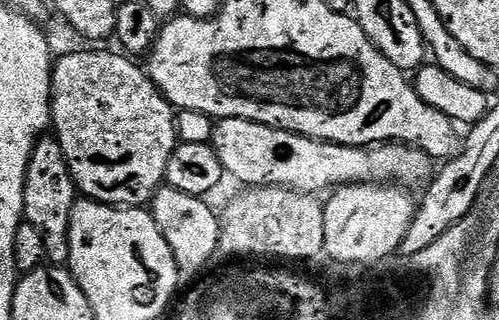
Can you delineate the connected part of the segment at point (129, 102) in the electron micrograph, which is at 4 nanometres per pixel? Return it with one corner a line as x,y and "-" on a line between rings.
91,49
95,51
75,51
72,55
63,55
54,60
51,69
51,121
53,124
54,138
58,139
63,157
66,159
71,176
75,182
78,194
88,199
95,200
96,203
106,203
109,207
143,207
150,204
154,199
156,191
164,186
167,178
167,166
169,157
177,146
177,136
175,133
176,108
167,102
161,92
155,87
150,74
138,67
138,62
132,61
126,54
118,53
114,55
111,51
99,51
103,49

